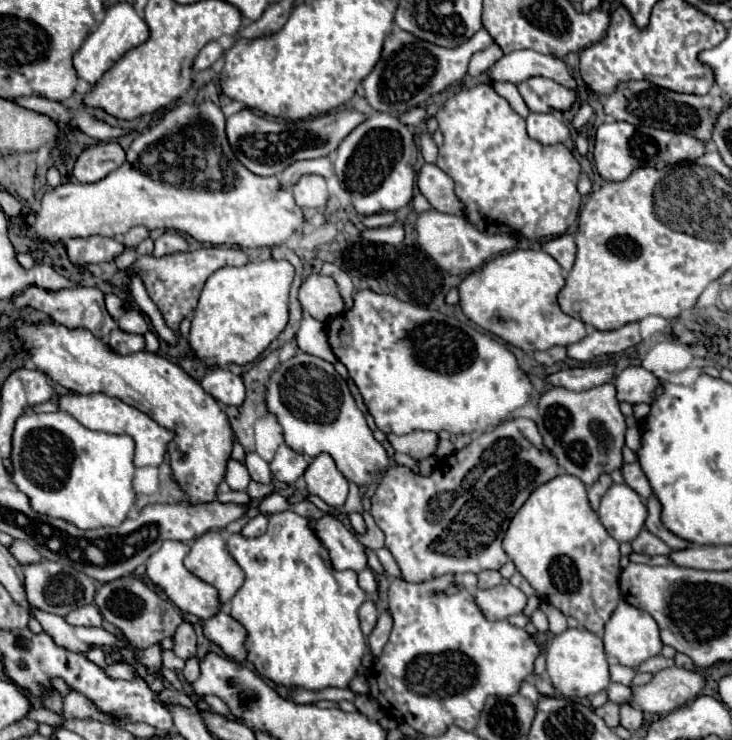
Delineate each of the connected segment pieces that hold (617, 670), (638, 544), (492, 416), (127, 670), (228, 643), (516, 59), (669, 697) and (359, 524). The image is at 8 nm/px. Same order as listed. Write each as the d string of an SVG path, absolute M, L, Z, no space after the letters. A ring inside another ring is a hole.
M611 664L611 682L619 682L619 684L625 684L625 686L631 686L635 674L637 672L631 670L631 668L625 668L621 664Z
M643 530L631 544L633 544L633 552L637 552L637 554L657 556L657 554L669 554L671 552L671 548L661 538L651 534L649 530Z
M361 290L355 294L355 306L353 310L347 310L343 312L341 316L337 316L331 324L329 324L329 344L331 344L331 350L333 354L337 356L337 360L341 360L347 370L349 370L349 376L353 378L353 382L357 384L363 400L365 400L365 406L367 410L371 412L371 416L375 418L375 424L385 432L385 434L409 434L413 430L423 430L423 432L441 432L441 430L447 430L451 434L471 434L471 432L483 432L491 426L497 426L501 422L505 422L509 418L511 412L515 412L517 408L525 406L531 398L531 392L533 392L533 386L531 386L531 380L529 376L519 368L517 364L517 358L515 354L505 348L501 342L497 342L495 338L491 338L489 334L481 334L479 330L475 330L473 326L467 326L455 318L449 318L441 312L435 312L435 310L427 310L427 308L421 308L421 306L415 306L415 304L409 304L409 302L401 302L397 300L395 296L391 294L375 294L371 290Z
M123 662L123 664L111 664L111 668L107 668L107 672L111 672L111 676L115 676L115 678L131 680L131 676L135 674L135 668L131 668L131 664Z
M219 612L219 616L213 616L211 620L203 620L203 632L231 660L243 662L247 658L247 648L245 648L247 630L229 614Z
M517 50L517 52L503 54L489 70L489 78L493 82L519 84L531 76L545 76L559 82L565 88L577 88L563 60L555 60L555 56L543 56L531 50L523 50L523 52Z
M673 666L657 672L645 686L631 686L633 696L629 704L641 712L663 714L683 706L685 702L691 702L701 694L703 686L705 680L699 672Z
M349 512L347 518L349 518L349 524L351 524L351 528L355 530L355 534L365 534L365 532L367 532L365 520L363 520L363 516L361 516L359 512Z

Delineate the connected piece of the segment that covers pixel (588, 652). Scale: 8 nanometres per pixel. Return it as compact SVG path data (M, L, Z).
M569 628L555 636L547 646L547 674L563 696L587 698L609 686L609 662L603 648L603 640L585 628Z

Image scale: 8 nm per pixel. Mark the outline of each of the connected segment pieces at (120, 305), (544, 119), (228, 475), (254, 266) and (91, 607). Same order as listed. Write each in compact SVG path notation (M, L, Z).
M107 294L105 304L107 304L107 312L113 316L113 320L119 320L119 316L123 316L123 312L127 310L125 302L117 294Z
M529 112L527 134L541 144L559 144L559 142L567 142L571 138L569 126L561 120L557 120L551 112L545 112L545 114Z
M229 458L227 470L225 470L225 482L229 484L231 490L247 490L247 484L251 482L251 478L247 468L241 462Z
M287 260L247 262L239 268L221 268L211 274L199 294L189 344L197 358L213 368L253 362L287 326L287 302L295 268Z
M87 604L81 608L75 608L65 616L65 620L71 626L101 626L101 614L95 608L95 604Z

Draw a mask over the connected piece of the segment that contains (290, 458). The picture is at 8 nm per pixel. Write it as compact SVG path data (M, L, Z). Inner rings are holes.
M281 444L279 452L275 454L275 458L271 462L271 472L277 480L291 484L299 476L303 476L307 466L309 466L309 460L303 454L291 450L287 444Z

